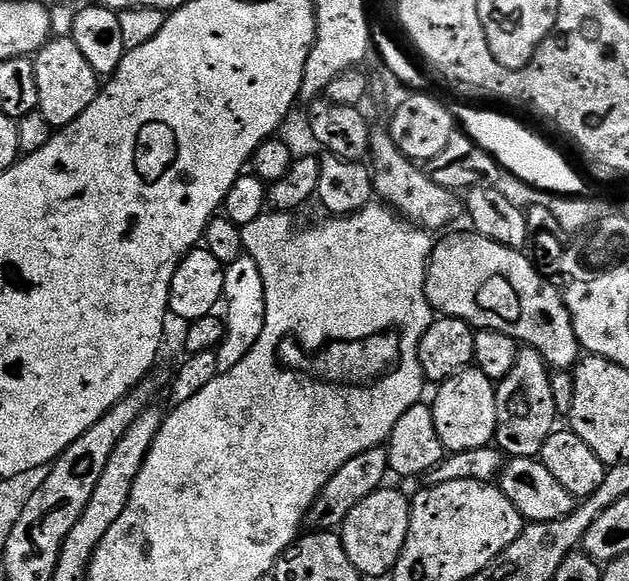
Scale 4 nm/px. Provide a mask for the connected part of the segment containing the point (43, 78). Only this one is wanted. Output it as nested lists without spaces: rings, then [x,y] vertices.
[[[52,38],[35,53],[33,59],[39,99],[37,111],[51,123],[52,129],[64,128],[66,124],[71,124],[78,116],[85,114],[85,110],[89,110],[93,98],[99,92],[101,80],[93,66],[85,62],[85,54],[77,50],[74,40]]]

